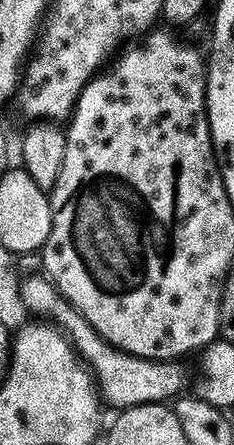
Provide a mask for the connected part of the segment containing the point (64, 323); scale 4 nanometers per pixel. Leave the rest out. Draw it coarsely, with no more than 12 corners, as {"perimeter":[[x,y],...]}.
{"perimeter":[[41,273],[20,280],[26,312],[60,327],[113,409],[173,401],[178,362],[108,343]]}

